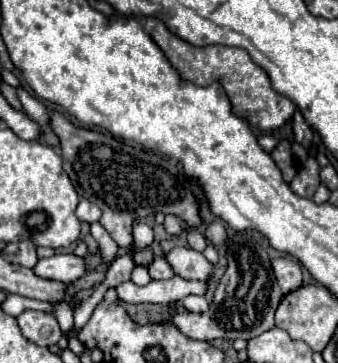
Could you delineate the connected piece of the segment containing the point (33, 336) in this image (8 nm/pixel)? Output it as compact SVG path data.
M25 311L17 317L17 323L19 323L23 337L35 345L51 347L61 337L57 319L53 315L41 313L41 311Z

